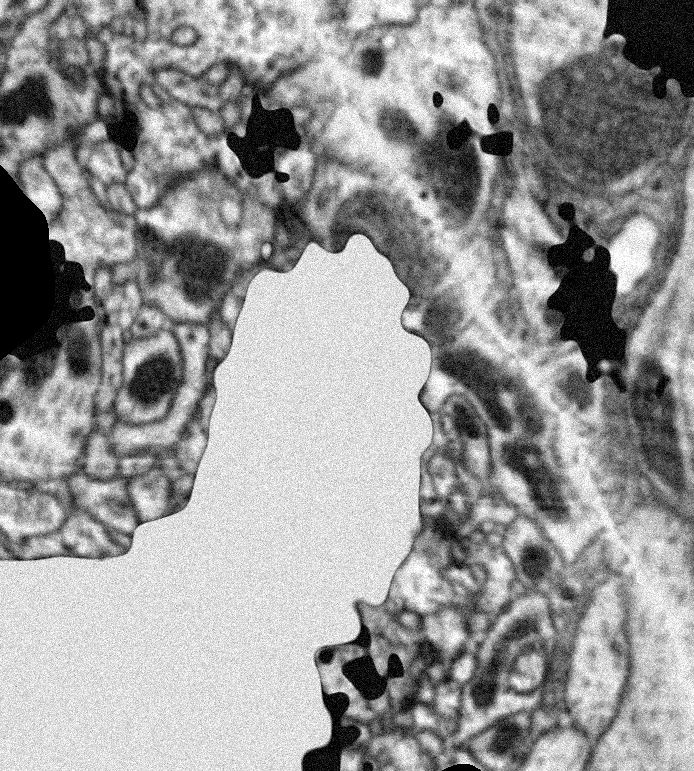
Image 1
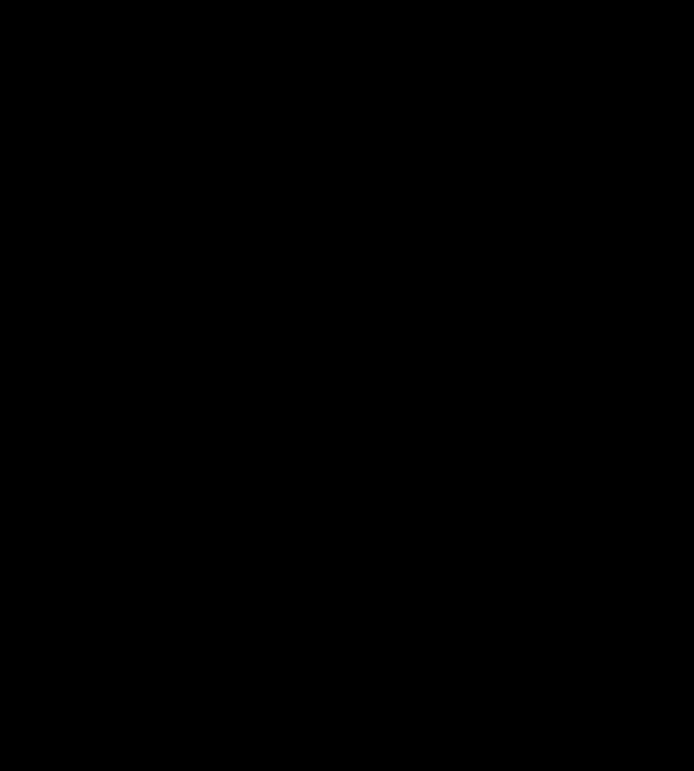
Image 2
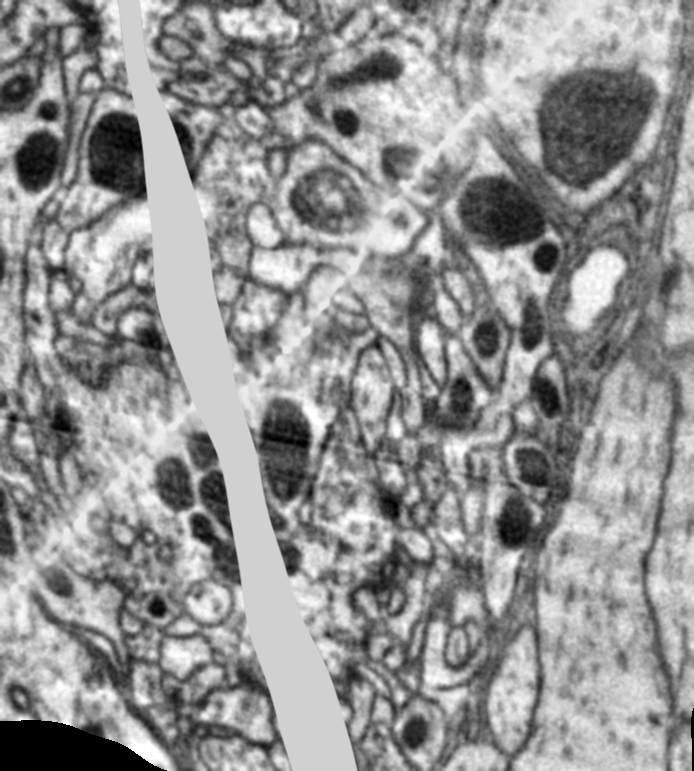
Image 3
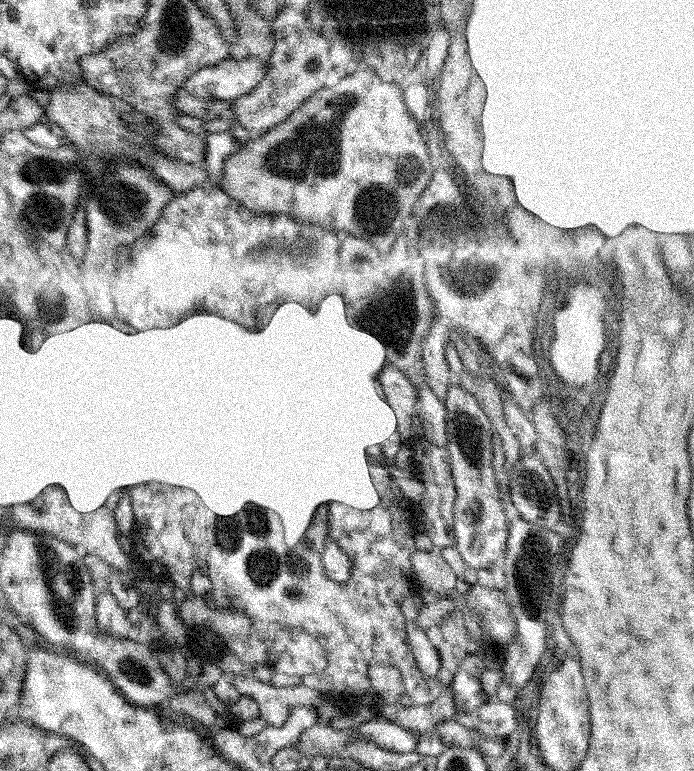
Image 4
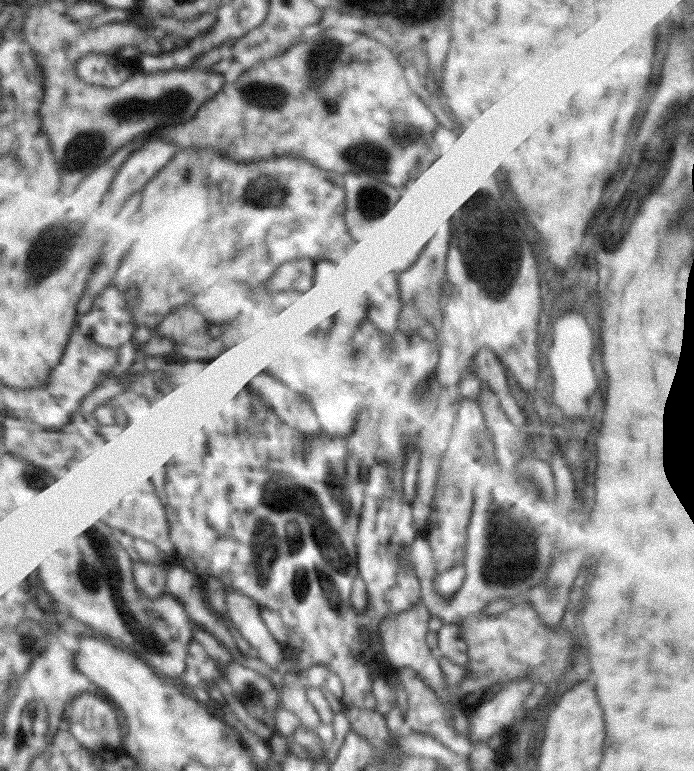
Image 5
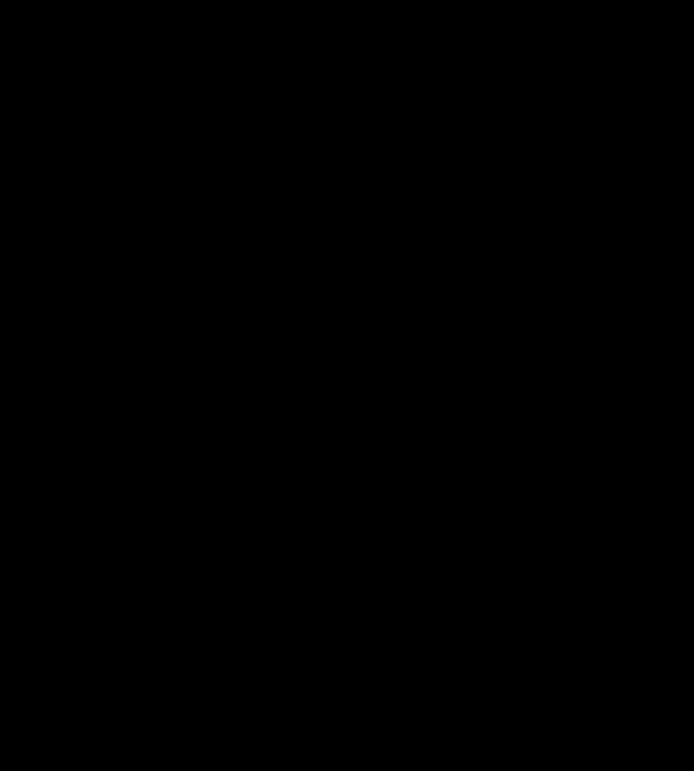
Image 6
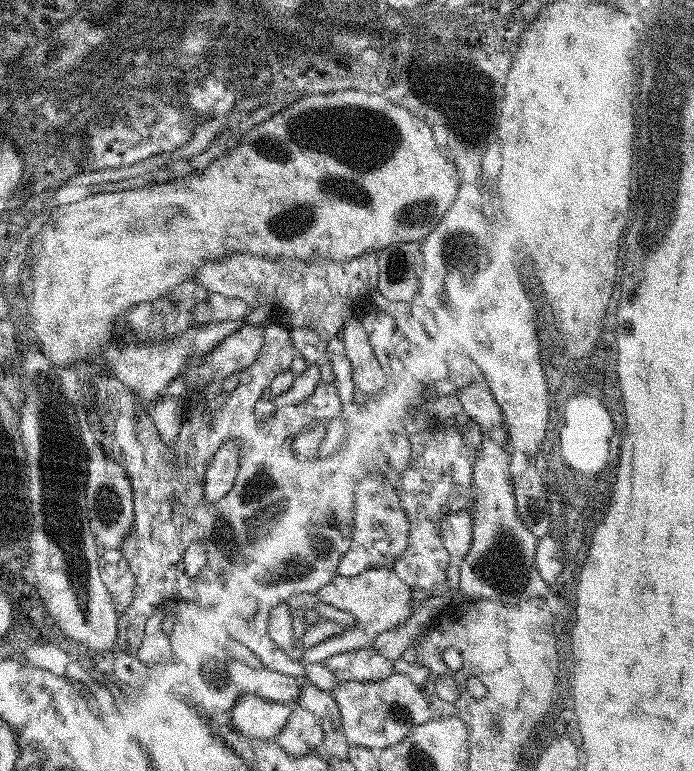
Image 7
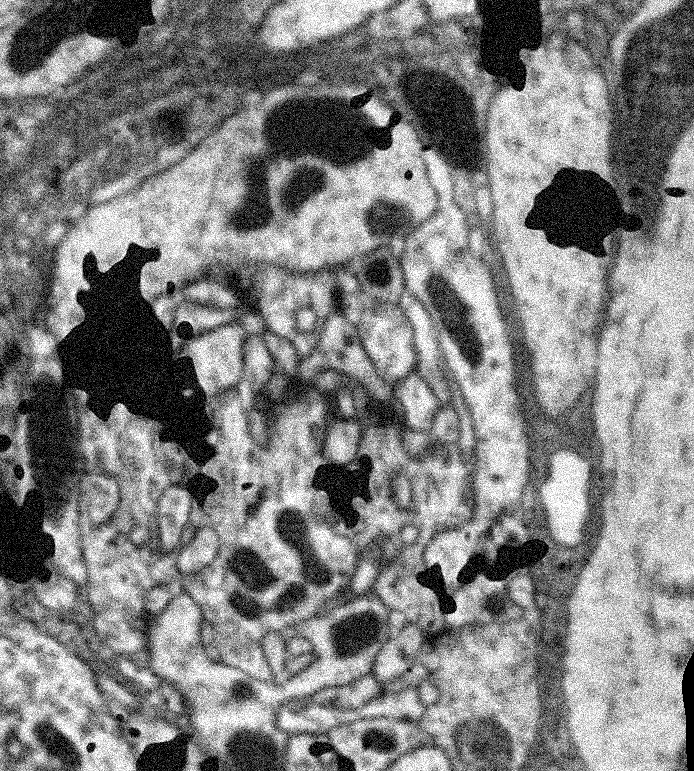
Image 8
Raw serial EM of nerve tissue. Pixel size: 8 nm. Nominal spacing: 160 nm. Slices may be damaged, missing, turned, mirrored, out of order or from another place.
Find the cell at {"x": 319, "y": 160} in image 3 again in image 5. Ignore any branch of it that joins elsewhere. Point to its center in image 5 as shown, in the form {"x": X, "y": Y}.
{"x": 251, "y": 218}

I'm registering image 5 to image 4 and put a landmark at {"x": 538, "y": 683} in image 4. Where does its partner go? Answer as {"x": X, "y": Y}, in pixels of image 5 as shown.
{"x": 546, "y": 691}

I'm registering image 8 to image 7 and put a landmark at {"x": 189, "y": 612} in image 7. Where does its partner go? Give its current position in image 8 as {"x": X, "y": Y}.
{"x": 183, "y": 606}

